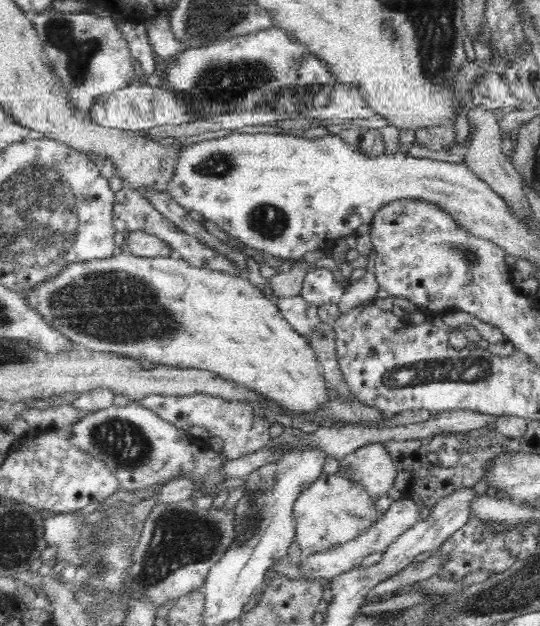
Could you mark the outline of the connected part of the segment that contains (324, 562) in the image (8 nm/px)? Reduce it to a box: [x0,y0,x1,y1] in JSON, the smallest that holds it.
[298,497,420,581]

